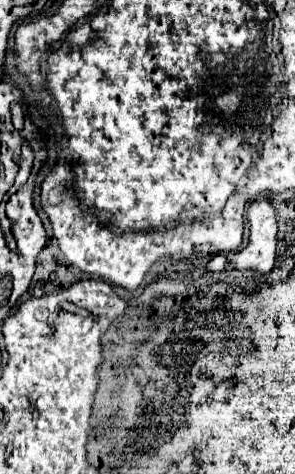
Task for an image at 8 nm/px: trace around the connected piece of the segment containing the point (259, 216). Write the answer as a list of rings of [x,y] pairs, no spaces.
[[[258,196],[246,212],[250,240],[248,246],[232,256],[236,268],[254,268],[260,274],[268,274],[274,268],[276,256],[276,218],[270,198]]]

